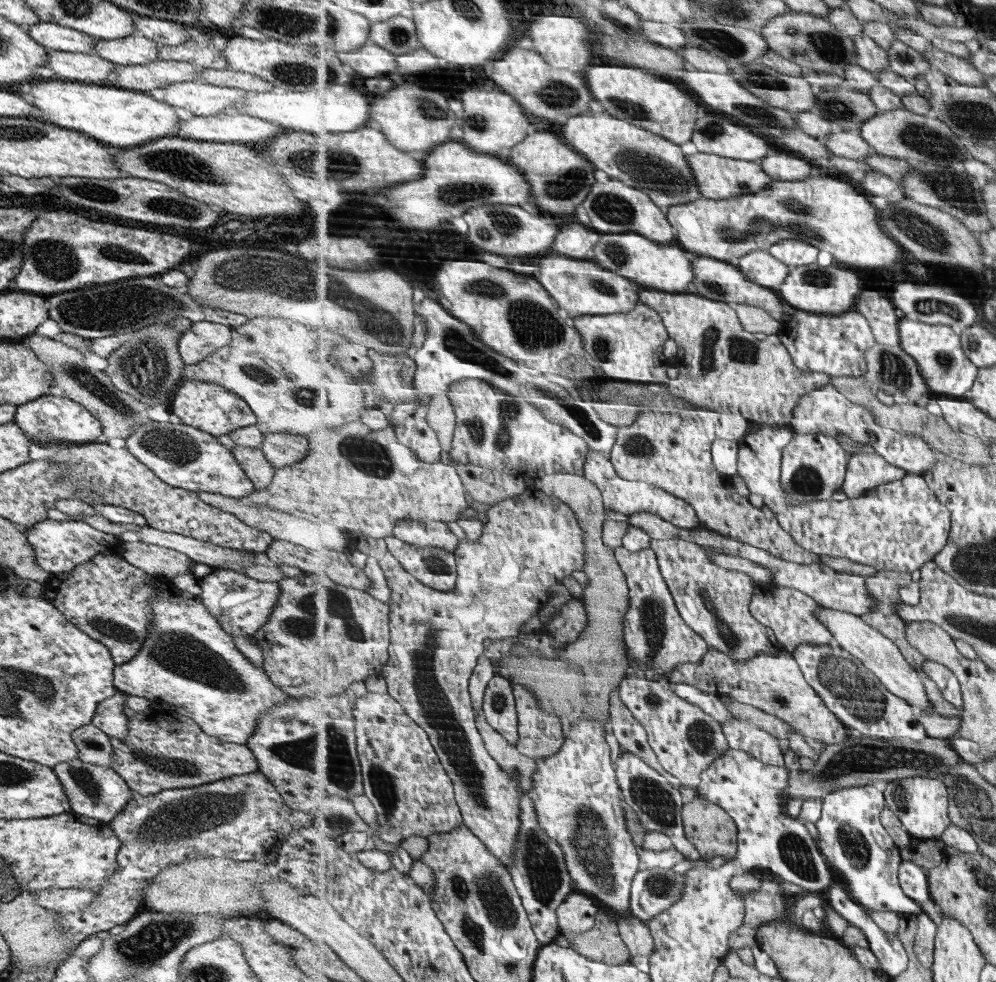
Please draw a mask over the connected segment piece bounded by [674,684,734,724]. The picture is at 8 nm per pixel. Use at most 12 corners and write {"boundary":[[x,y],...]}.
{"boundary":[[690,684],[674,691],[723,724],[734,719],[719,695]]}

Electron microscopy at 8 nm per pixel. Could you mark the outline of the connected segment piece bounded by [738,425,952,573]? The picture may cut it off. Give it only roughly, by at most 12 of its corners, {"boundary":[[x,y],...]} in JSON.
{"boundary":[[761,425],[739,476],[805,550],[878,571],[923,571],[952,513],[923,475],[857,499],[791,504],[784,448]]}

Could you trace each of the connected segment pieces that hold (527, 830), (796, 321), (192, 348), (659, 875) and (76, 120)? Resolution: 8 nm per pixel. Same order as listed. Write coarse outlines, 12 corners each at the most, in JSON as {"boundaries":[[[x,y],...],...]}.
{"boundaries":[[[533,799],[509,866],[543,948],[561,935],[557,909],[574,892],[566,854]],[[796,309],[779,338],[803,371],[863,377],[863,314]],[[192,322],[176,342],[181,362],[195,364],[231,342],[232,328]],[[640,870],[632,914],[645,923],[681,900],[686,874]],[[23,82],[43,122],[111,146],[171,137],[175,108],[147,92]]]}

